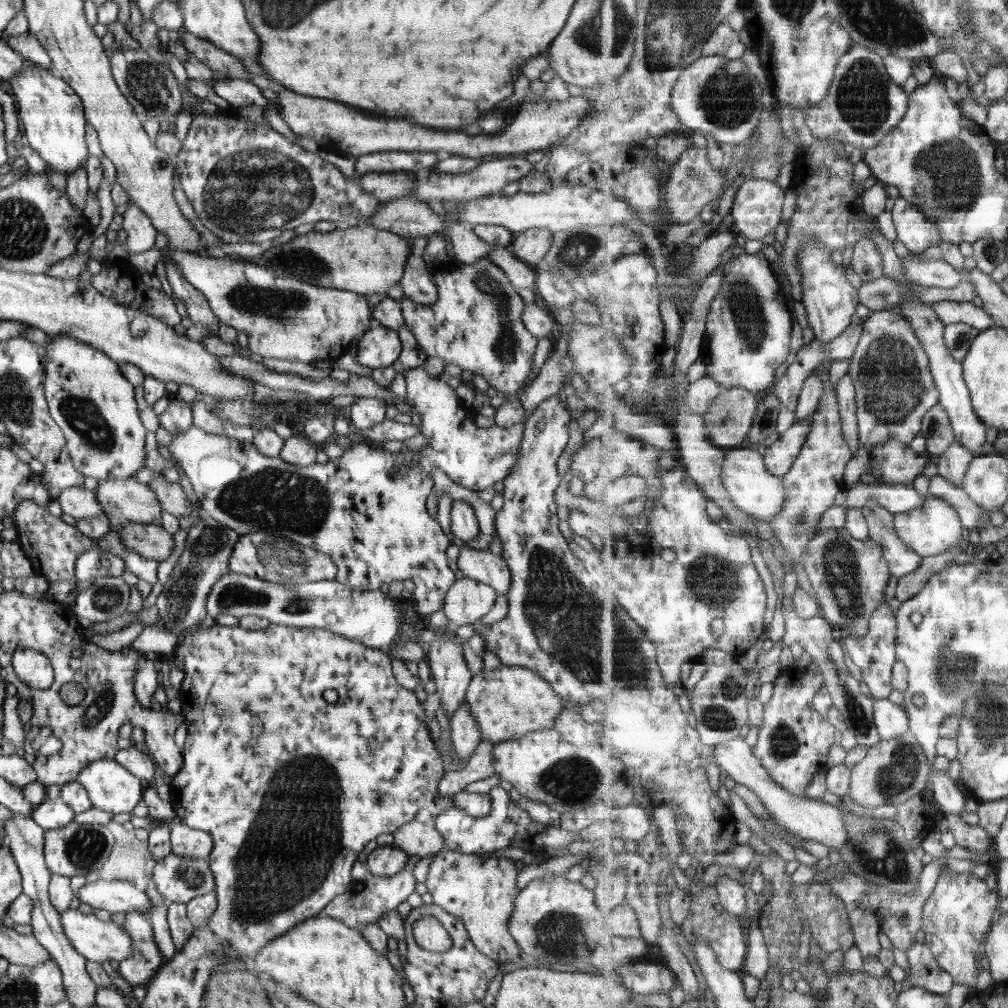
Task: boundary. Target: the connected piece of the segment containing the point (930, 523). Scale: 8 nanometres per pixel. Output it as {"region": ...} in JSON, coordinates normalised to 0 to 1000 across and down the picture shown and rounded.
{"region":[[[923,489],[921,498],[903,508],[890,509],[889,524],[891,530],[907,545],[918,553],[932,551],[941,547],[945,542],[956,538],[957,518],[953,510],[942,498]]]}

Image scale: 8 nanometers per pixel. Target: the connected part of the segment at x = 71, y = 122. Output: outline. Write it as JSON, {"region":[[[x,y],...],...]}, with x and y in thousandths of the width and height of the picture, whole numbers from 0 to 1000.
{"region":[[[36,64],[11,77],[10,82],[16,111],[22,118],[23,133],[51,171],[63,171],[67,175],[84,166],[88,153],[83,139],[86,119],[80,97],[74,89],[63,77]]]}

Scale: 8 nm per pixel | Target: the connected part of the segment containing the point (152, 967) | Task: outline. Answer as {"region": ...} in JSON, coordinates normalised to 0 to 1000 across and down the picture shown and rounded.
{"region":[[[137,904],[126,905],[122,921],[130,931],[132,945],[118,954],[117,964],[131,978],[145,978],[163,959],[150,912]]]}

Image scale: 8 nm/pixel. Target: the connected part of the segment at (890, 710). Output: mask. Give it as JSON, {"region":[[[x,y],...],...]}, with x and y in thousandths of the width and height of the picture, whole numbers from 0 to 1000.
{"region":[[[884,693],[868,694],[869,714],[878,734],[895,732],[904,723],[904,710],[897,699]]]}

